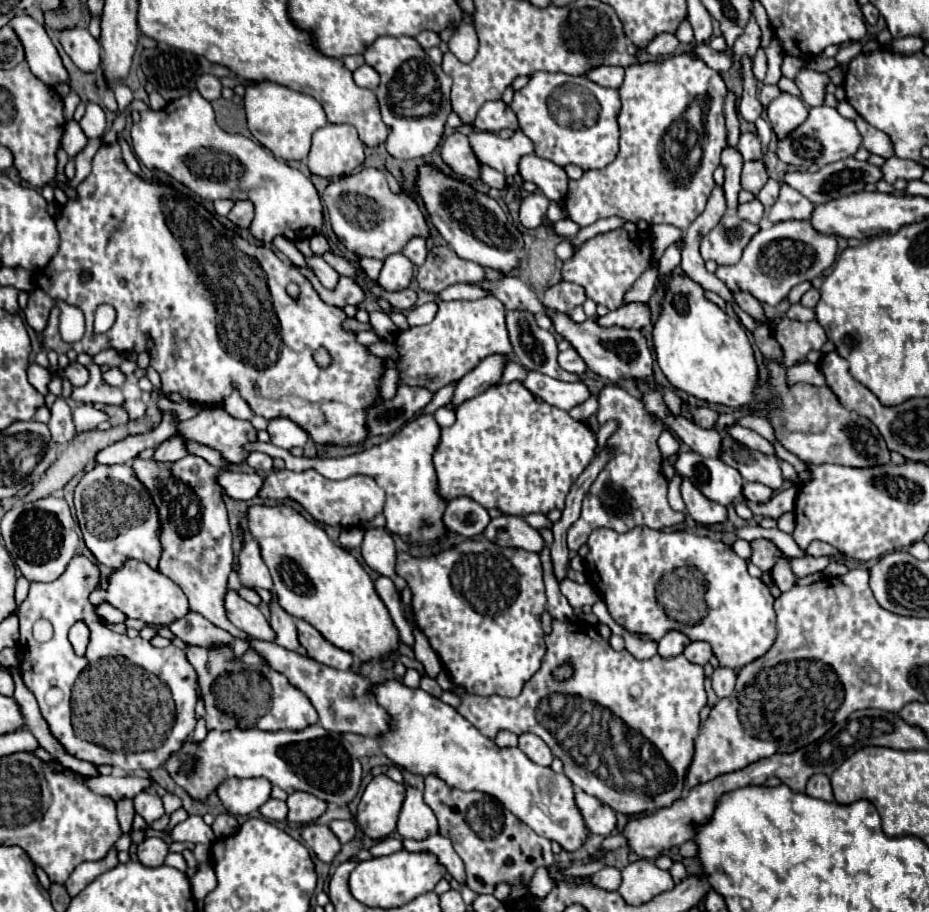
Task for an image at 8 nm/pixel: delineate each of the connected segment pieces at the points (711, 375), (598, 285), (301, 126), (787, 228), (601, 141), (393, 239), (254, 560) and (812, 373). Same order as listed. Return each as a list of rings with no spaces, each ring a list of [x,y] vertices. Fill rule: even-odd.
[[[686,274],[670,276],[670,280],[666,284],[660,316],[652,328],[652,342],[654,342],[656,362],[662,370],[662,374],[668,378],[668,382],[674,388],[684,390],[686,394],[702,398],[706,402],[724,404],[724,406],[742,406],[752,400],[758,366],[756,366],[754,352],[752,352],[752,346],[746,338],[742,324],[736,318],[728,316],[714,302],[710,302],[704,296],[704,288],[700,284],[696,284],[694,280],[690,280]]]
[[[624,228],[598,234],[592,240],[584,242],[580,250],[564,262],[562,278],[574,282],[586,290],[586,296],[596,304],[604,304],[608,310],[616,310],[622,306],[624,292],[640,278],[640,274],[652,262],[652,246],[650,238],[644,232],[630,234]]]
[[[262,80],[262,82],[252,82],[246,86],[244,94],[244,110],[248,116],[248,128],[252,136],[264,144],[268,150],[272,150],[278,158],[284,160],[302,160],[310,152],[310,140],[312,134],[326,126],[326,114],[324,108],[320,106],[318,100],[314,100],[308,94],[294,92],[286,86]]]
[[[800,220],[778,222],[772,228],[756,232],[748,246],[744,248],[742,260],[734,266],[718,266],[716,276],[730,290],[746,290],[756,300],[776,306],[782,298],[788,296],[788,292],[794,286],[820,276],[834,262],[836,250],[838,250],[836,238],[814,230],[810,222]]]
[[[534,72],[530,74],[528,84],[518,90],[514,94],[514,102],[512,102],[512,110],[518,116],[520,122],[520,130],[534,142],[536,150],[534,154],[538,158],[546,158],[556,162],[558,166],[566,166],[566,164],[576,164],[582,170],[602,169],[608,166],[616,154],[618,154],[618,122],[616,116],[620,112],[620,98],[618,92],[612,88],[604,88],[600,84],[590,82],[586,76],[570,76],[568,74],[550,74],[550,72]],[[562,84],[578,84],[586,90],[590,90],[590,94],[594,96],[594,112],[588,110],[584,112],[584,126],[574,126],[574,128],[564,128],[560,124],[556,124],[552,120],[552,116],[548,114],[548,96],[556,86]]]
[[[364,168],[356,174],[330,182],[322,200],[328,206],[336,236],[358,256],[384,260],[386,256],[400,252],[412,236],[428,236],[428,224],[418,204],[408,194],[392,194],[386,184],[386,176],[376,168]]]
[[[246,536],[246,542],[242,546],[242,552],[238,556],[238,576],[244,588],[266,588],[272,590],[272,578],[270,572],[260,556],[260,548],[256,540]]]
[[[802,362],[798,366],[792,366],[788,370],[788,382],[794,384],[794,382],[808,382],[808,384],[814,384],[814,386],[824,386],[826,380],[822,376],[822,370],[818,368],[818,364],[812,364],[812,362]]]

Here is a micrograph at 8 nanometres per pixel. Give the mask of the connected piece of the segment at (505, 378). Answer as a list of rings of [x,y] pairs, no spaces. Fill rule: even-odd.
[[[512,362],[504,368],[502,372],[502,378],[500,378],[500,384],[510,384],[510,382],[522,382],[526,378],[526,370],[518,364],[518,362]]]

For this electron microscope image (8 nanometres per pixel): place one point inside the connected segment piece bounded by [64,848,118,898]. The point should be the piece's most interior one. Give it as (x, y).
(87, 871)

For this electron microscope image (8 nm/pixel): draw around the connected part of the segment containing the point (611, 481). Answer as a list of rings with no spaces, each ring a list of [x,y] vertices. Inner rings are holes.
[[[608,384],[600,390],[600,408],[596,418],[600,426],[610,420],[616,420],[618,428],[606,442],[606,450],[612,452],[612,458],[590,486],[582,502],[580,518],[568,530],[568,548],[574,552],[586,544],[594,528],[612,528],[616,532],[628,532],[634,526],[648,526],[662,530],[684,520],[684,514],[674,512],[666,498],[668,484],[662,474],[662,454],[656,444],[662,432],[662,424],[656,422],[644,410],[638,398],[630,396],[626,390],[614,384]]]

